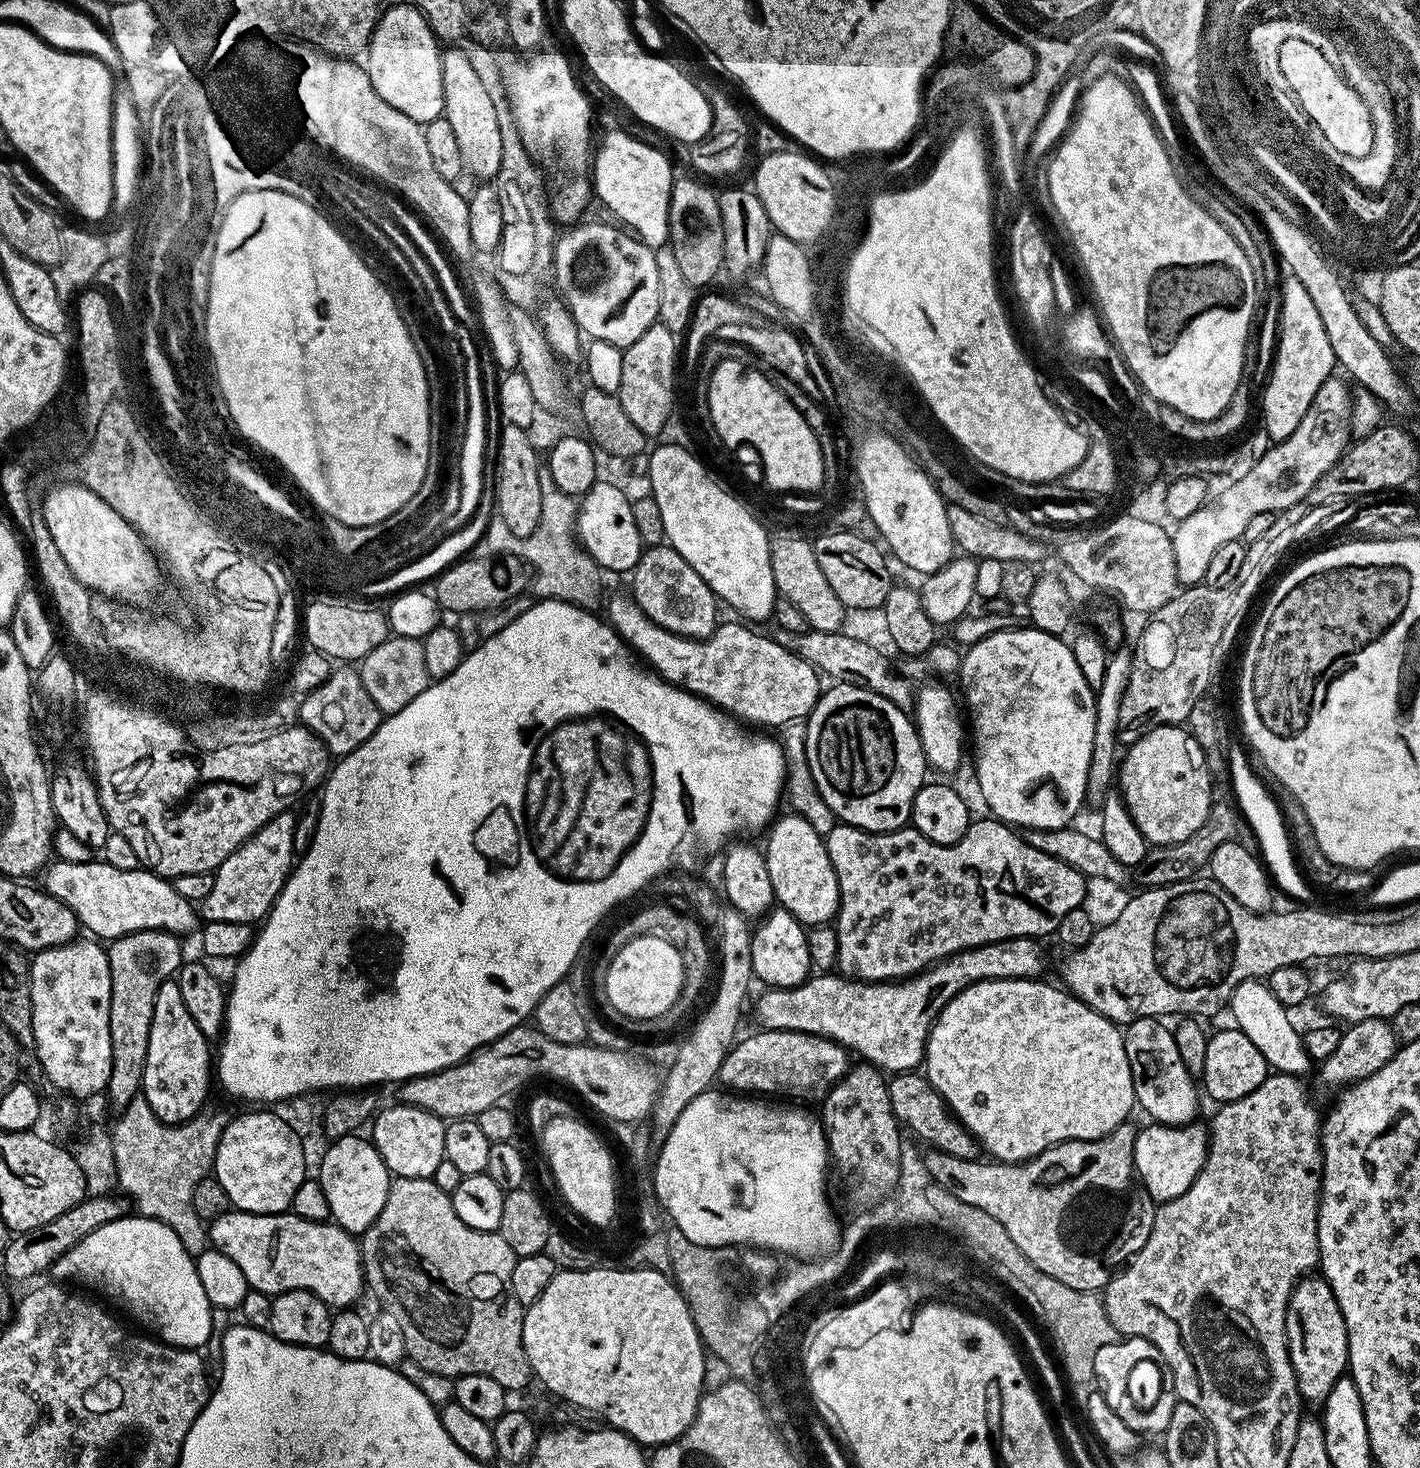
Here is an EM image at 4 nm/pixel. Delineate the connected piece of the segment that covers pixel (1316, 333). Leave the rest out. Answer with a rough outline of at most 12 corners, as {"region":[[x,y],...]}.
{"region":[[1318,310],[1280,324],[1264,388],[1269,437],[1290,438],[1337,367]]}

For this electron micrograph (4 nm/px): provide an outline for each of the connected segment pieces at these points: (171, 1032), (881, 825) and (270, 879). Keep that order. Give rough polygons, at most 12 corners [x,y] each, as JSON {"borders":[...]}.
{"borders":[[[175,979],[154,998],[142,1095],[163,1124],[205,1107],[209,1037]],[[828,687],[804,726],[841,823],[911,821],[930,768],[915,723],[877,692]],[[297,817],[263,824],[215,869],[205,921],[252,926],[294,864]]]}

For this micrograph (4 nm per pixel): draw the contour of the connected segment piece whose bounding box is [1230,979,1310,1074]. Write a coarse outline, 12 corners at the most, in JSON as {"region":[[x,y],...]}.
{"region":[[1263,979],[1234,990],[1230,1009],[1269,1069],[1304,1074],[1301,1029]]}

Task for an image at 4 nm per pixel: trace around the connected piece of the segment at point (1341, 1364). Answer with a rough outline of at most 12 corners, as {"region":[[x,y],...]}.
{"region":[[1323,1275],[1296,1283],[1286,1338],[1301,1397],[1348,1372],[1346,1322]]}

